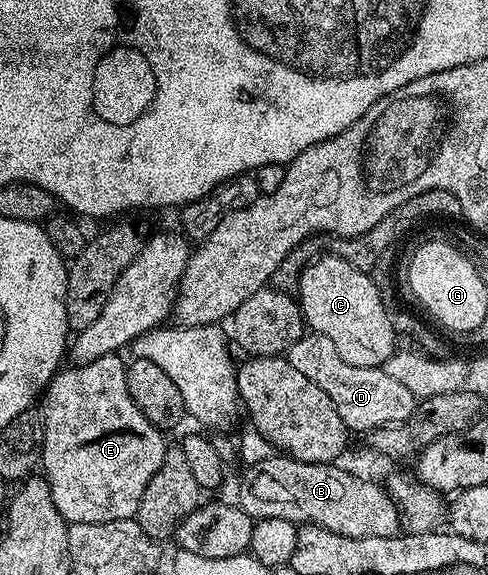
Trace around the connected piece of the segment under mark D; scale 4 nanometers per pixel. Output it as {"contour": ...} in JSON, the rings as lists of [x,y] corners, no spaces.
{"contour":[[[307,332],[299,341],[292,343],[284,356],[292,363],[292,367],[296,367],[296,371],[312,379],[312,383],[316,383],[316,387],[320,387],[320,391],[332,399],[347,430],[354,432],[355,429],[366,435],[375,429],[385,429],[387,425],[400,423],[414,413],[416,399],[412,391],[406,390],[397,379],[392,379],[385,368],[354,367],[346,363],[337,354],[335,344],[325,335]]]}

